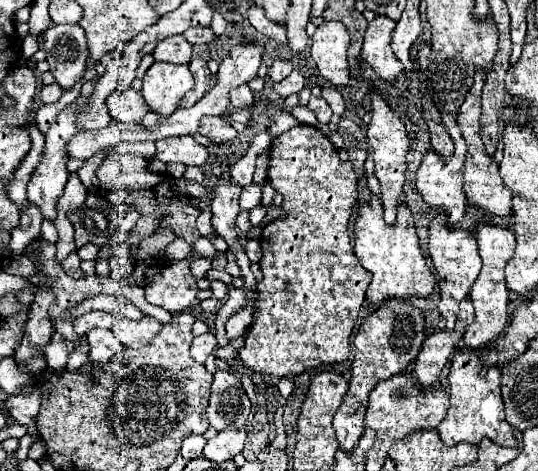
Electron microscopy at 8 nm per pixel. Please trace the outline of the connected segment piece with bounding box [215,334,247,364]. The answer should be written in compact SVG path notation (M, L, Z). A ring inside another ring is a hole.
M247 334L239 336L237 340L230 340L226 347L215 352L216 357L224 360L227 363L234 364L233 362L237 359L238 350L245 344L245 338L247 338Z

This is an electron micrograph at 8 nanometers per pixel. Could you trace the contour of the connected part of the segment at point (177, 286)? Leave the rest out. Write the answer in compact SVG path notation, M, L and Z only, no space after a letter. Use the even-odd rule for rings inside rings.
M189 262L167 264L147 286L147 302L165 308L167 312L183 312L197 302L197 282L189 270Z

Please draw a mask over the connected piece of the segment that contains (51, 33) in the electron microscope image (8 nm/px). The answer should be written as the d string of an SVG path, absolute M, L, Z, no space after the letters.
M51 24L45 30L45 52L49 72L61 88L69 90L79 78L83 78L89 48L81 26Z

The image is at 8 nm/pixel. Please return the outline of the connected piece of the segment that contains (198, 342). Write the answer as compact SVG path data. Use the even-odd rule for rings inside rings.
M207 332L203 336L197 336L193 338L193 346L191 346L191 358L197 360L199 364L203 364L207 360L207 356L215 350L217 346L217 340L215 340L215 334Z

